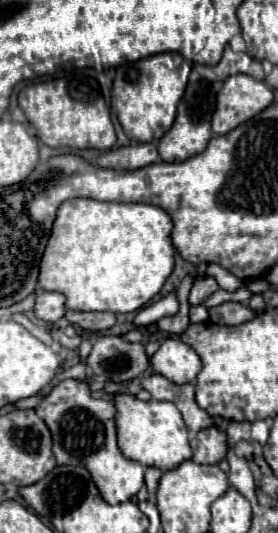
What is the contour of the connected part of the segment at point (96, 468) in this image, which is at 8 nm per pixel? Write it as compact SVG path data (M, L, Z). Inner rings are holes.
M63 380L41 400L41 404L35 408L39 418L47 424L53 436L53 454L57 458L57 464L83 464L89 472L93 482L99 486L99 492L105 502L109 504L121 504L127 502L131 496L135 496L143 486L143 466L139 462L133 462L121 454L117 448L117 428L115 428L115 404L107 400L99 400L91 396L89 384L85 380Z

